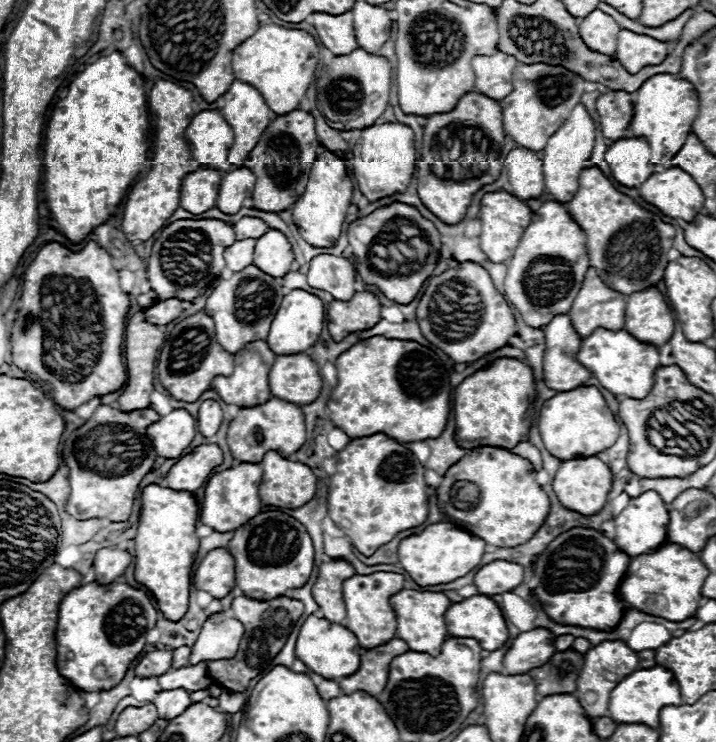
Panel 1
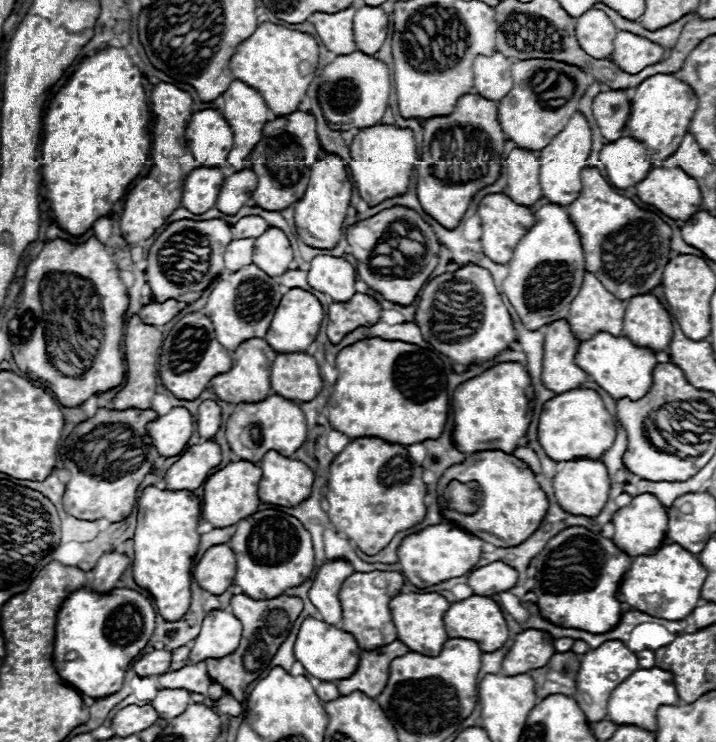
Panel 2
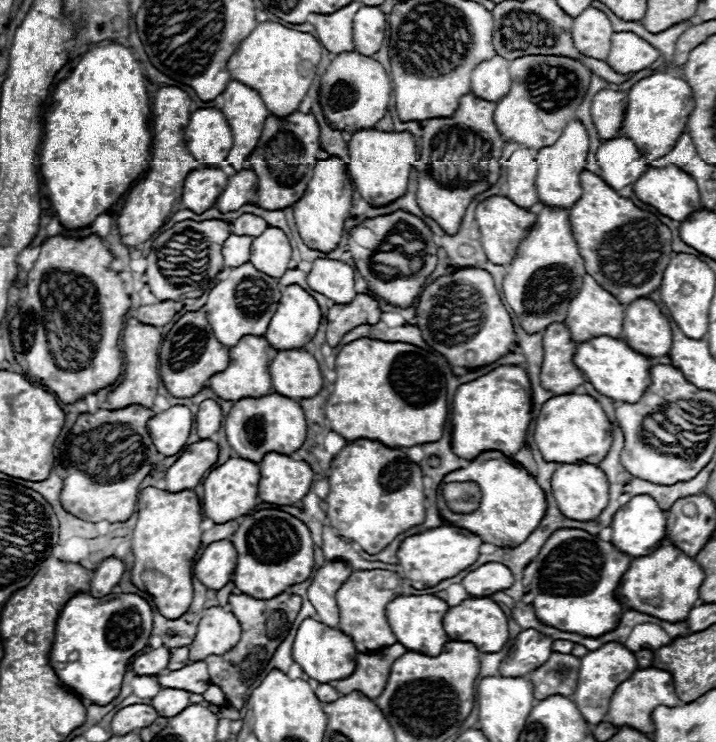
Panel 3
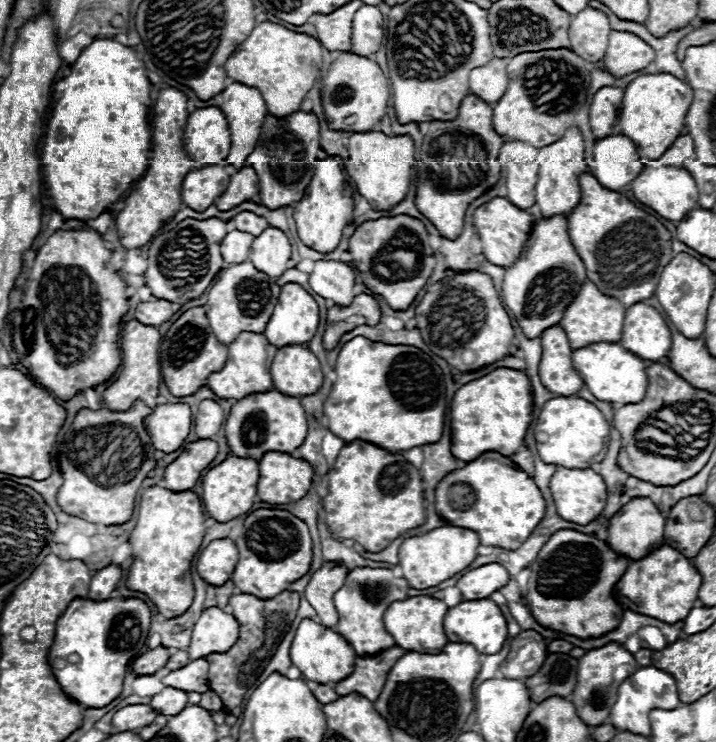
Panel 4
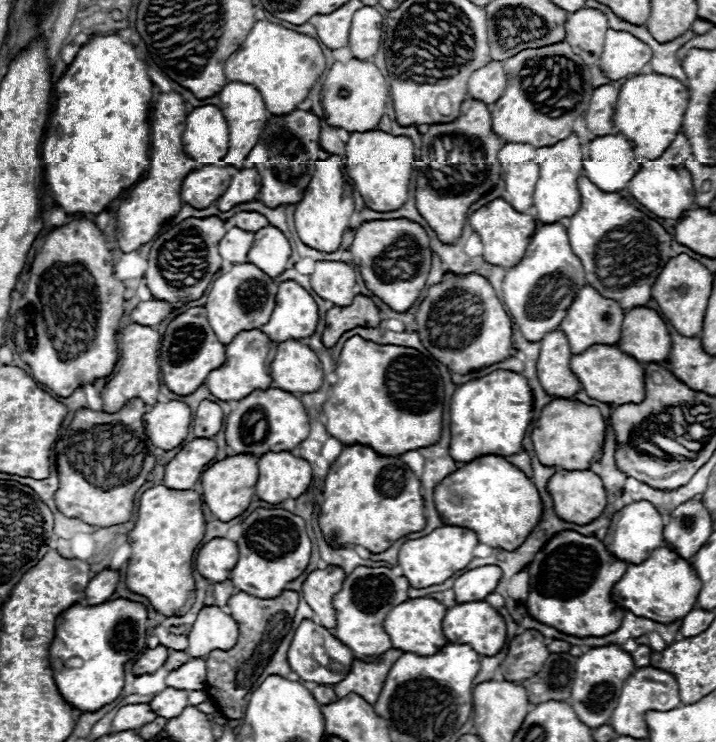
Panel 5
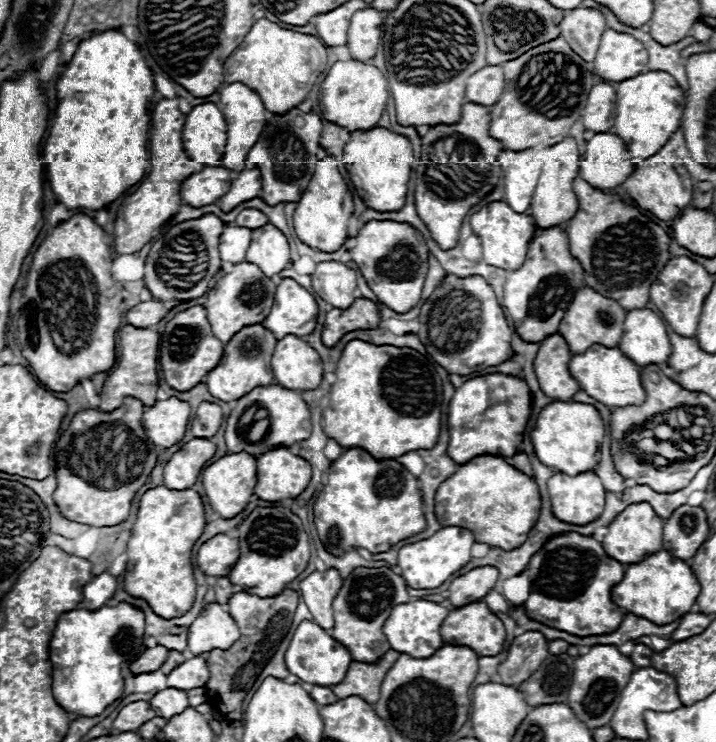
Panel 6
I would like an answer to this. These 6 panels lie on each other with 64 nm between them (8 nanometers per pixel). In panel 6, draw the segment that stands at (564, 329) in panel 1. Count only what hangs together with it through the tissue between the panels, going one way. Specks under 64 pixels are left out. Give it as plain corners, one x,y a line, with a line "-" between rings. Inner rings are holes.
552,334
540,342
540,350
534,358
534,372
546,396
568,402
580,390
580,384
568,370
570,358
572,352
564,336

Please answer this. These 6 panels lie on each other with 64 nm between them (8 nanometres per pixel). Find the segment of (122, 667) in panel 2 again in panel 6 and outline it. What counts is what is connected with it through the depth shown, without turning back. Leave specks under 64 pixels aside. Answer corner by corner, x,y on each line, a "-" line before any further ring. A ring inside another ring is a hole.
128,602
102,606
98,610
68,610
58,618
50,640
50,662
54,664
52,686
54,698
58,698
58,704
66,712
76,716
98,716
108,704
122,696
122,662
126,662
130,654
142,652
144,624
144,612
-
64,668
70,668
68,676
64,676

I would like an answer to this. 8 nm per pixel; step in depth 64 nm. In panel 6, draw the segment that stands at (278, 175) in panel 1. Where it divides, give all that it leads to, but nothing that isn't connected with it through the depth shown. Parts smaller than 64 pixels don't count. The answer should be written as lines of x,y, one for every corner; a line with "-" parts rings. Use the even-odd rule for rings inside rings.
292,108
286,114
274,114
272,120
264,126
260,140
252,146
248,152
248,166
258,168
262,176
262,190
260,198
268,206
276,206
280,202
298,202
302,192
306,190
314,166
318,162
316,152
320,150
320,132
322,132
322,120
320,116
312,112
302,112
298,108

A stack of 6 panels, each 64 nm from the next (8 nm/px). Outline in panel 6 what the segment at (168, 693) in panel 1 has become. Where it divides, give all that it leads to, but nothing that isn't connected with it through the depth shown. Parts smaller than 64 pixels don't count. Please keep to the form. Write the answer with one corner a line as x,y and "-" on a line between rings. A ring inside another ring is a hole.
166,688
160,690
152,700
150,706
154,706
154,710
158,710
158,716
162,718
172,718
174,714
180,714
182,710
186,710
188,706
188,698
186,698
186,690
176,690
176,688

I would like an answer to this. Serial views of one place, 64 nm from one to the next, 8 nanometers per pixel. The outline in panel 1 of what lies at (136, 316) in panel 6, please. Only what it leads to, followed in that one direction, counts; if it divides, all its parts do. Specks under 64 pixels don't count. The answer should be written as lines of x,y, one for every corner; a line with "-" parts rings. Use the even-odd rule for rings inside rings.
170,298
170,300
162,300
162,302
154,302
152,306
148,306
144,310
144,316
150,324
156,326
164,326
172,320
176,320
182,310
190,308
192,303
190,301
178,300
178,298

